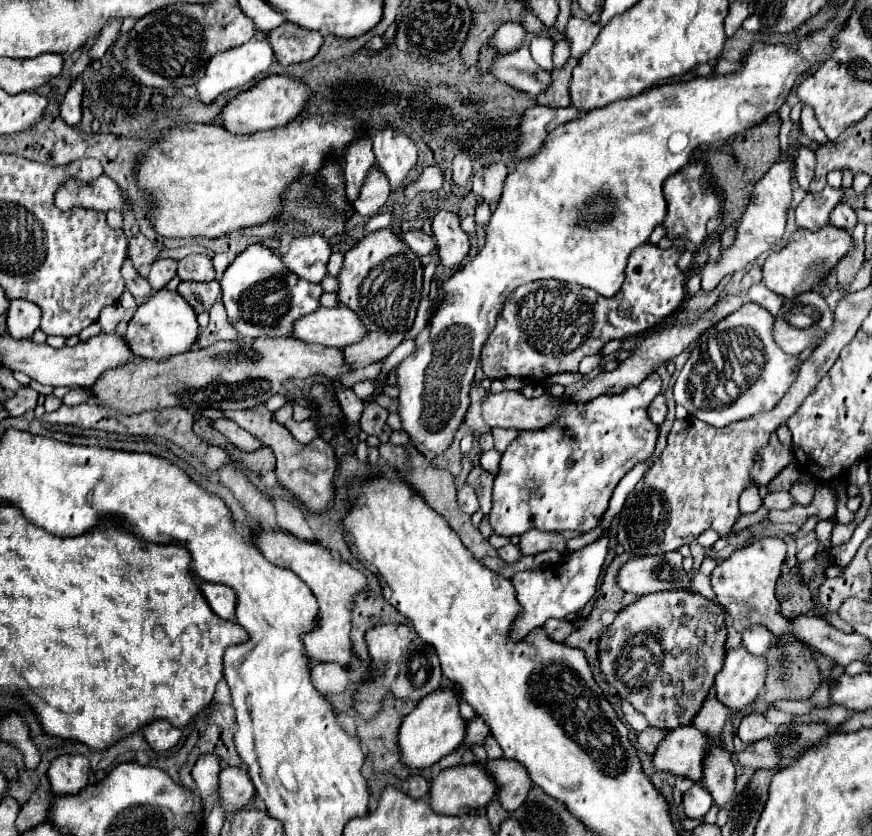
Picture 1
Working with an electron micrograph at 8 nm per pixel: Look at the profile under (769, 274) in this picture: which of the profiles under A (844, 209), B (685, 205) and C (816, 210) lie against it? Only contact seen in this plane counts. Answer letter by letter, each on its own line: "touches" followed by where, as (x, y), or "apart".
A: touches (839, 227)
B: apart
C: touches (813, 231)

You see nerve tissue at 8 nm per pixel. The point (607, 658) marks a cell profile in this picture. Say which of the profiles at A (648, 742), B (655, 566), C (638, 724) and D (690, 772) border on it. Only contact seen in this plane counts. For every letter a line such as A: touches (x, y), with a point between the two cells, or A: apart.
A: touches (660, 728)
B: touches (663, 590)
C: touches (637, 711)
D: touches (679, 726)

